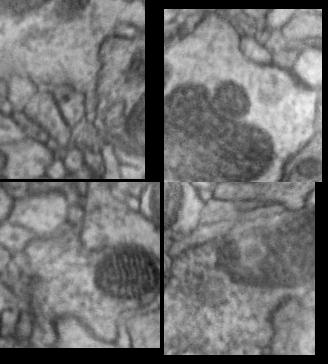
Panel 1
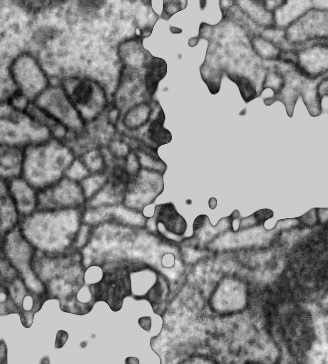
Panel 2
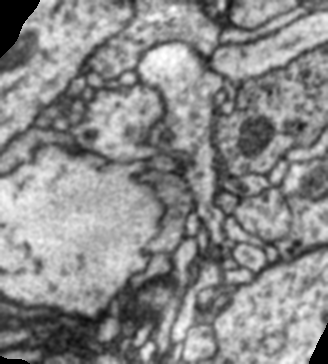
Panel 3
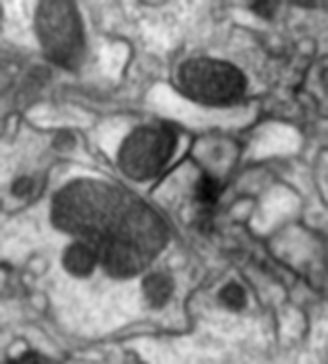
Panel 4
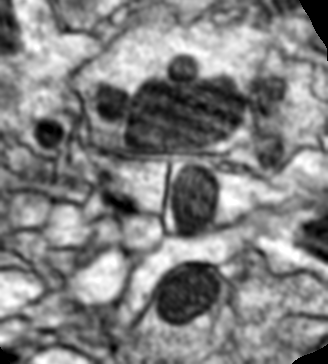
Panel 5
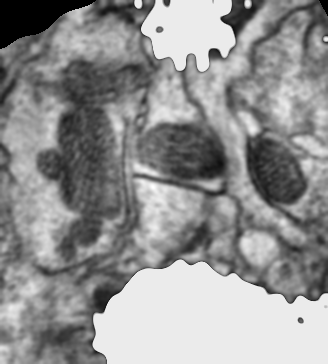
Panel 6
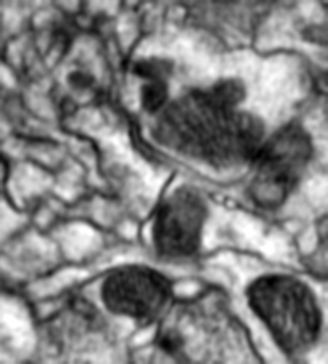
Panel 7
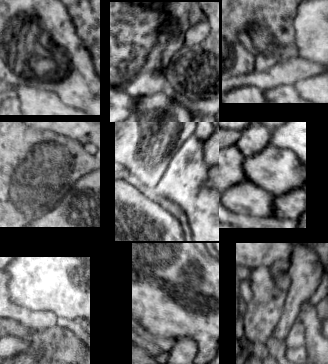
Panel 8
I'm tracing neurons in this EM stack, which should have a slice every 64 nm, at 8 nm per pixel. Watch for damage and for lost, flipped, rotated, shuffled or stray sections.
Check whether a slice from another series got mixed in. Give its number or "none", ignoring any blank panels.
3

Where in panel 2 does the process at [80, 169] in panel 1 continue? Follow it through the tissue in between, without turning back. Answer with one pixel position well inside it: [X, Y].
[93, 160]

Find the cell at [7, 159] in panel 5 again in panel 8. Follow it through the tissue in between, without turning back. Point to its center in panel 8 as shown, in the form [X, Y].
[320, 358]

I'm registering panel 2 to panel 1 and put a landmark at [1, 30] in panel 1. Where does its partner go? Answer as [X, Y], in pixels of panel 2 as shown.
[15, 29]

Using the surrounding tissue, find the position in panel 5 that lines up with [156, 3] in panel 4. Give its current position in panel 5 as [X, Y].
[277, 323]

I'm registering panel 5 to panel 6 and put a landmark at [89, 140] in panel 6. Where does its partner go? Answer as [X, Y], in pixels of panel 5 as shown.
[207, 116]

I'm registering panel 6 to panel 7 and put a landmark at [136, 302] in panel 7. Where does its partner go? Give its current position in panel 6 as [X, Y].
[285, 165]

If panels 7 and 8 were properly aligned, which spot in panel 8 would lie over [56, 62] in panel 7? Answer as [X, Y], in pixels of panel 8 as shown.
[286, 309]

